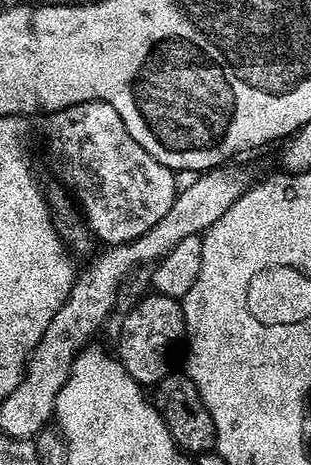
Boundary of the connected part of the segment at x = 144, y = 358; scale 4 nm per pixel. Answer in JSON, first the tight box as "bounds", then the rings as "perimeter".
{"bounds":[117,293,186,385],"perimeter":[[[149,293],[126,316],[122,319],[122,328],[118,331],[118,355],[117,362],[124,369],[128,369],[128,373],[139,383],[139,385],[157,385],[165,375],[171,374],[174,363],[174,354],[179,354],[180,348],[184,343],[186,334],[186,318],[182,312],[182,305],[179,300],[168,297],[167,295],[159,295],[157,293]]]}

